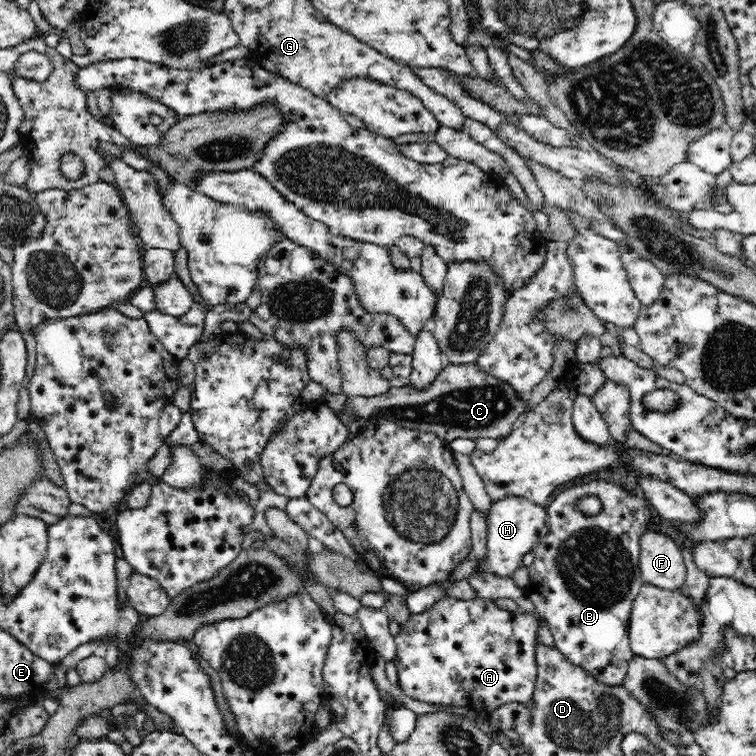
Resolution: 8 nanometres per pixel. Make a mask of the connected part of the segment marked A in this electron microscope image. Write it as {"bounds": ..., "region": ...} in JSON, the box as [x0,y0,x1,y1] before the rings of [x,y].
{"bounds":[392,597,540,714],"region":[[[447,597],[438,600],[438,602],[436,602],[434,606],[428,608],[428,610],[424,610],[418,614],[412,613],[412,616],[408,618],[408,622],[400,624],[400,630],[401,631],[394,636],[397,650],[396,656],[392,661],[398,669],[398,685],[409,698],[426,702],[427,704],[436,704],[437,706],[448,707],[452,704],[455,706],[464,706],[478,713],[485,712],[487,714],[494,709],[498,709],[510,703],[519,703],[520,705],[526,705],[526,707],[533,706],[532,696],[534,696],[536,680],[538,678],[536,648],[540,643],[540,636],[538,635],[540,619],[538,619],[534,613],[522,612],[521,610],[508,611],[500,609],[493,600],[486,600],[480,597],[471,600]]]}

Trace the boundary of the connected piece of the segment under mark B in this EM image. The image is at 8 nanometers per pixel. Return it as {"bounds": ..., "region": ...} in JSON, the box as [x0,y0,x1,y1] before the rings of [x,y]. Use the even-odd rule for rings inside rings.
{"bounds":[524,478,652,686],"region":[[[600,478],[560,492],[546,509],[550,530],[533,550],[534,561],[528,567],[530,584],[524,591],[533,602],[536,613],[550,626],[555,647],[570,662],[607,686],[623,684],[629,660],[635,655],[630,648],[628,630],[632,603],[646,584],[639,567],[639,536],[647,530],[652,515],[645,500]],[[588,494],[596,495],[602,503],[602,512],[596,516],[587,516],[575,508],[578,500]]]}

